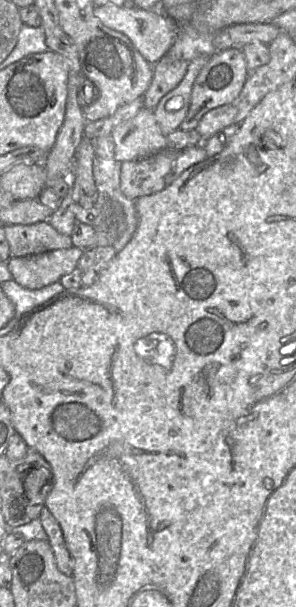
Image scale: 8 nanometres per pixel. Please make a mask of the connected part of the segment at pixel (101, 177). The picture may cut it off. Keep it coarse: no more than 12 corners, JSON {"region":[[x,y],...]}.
{"region":[[94,158],[99,196],[120,202],[130,225],[133,203],[120,189],[121,163]]}

